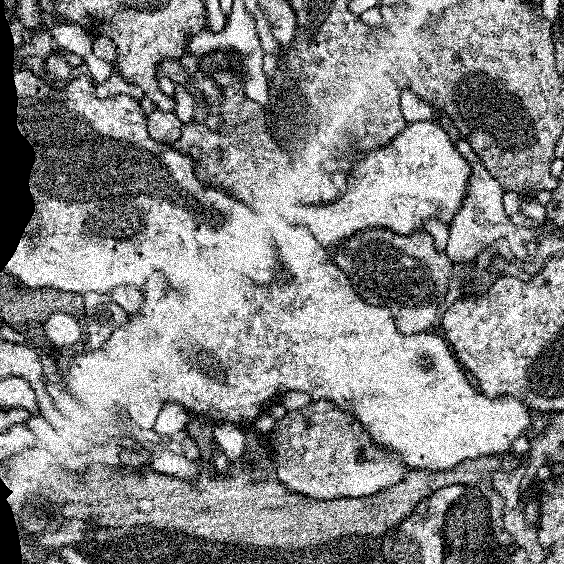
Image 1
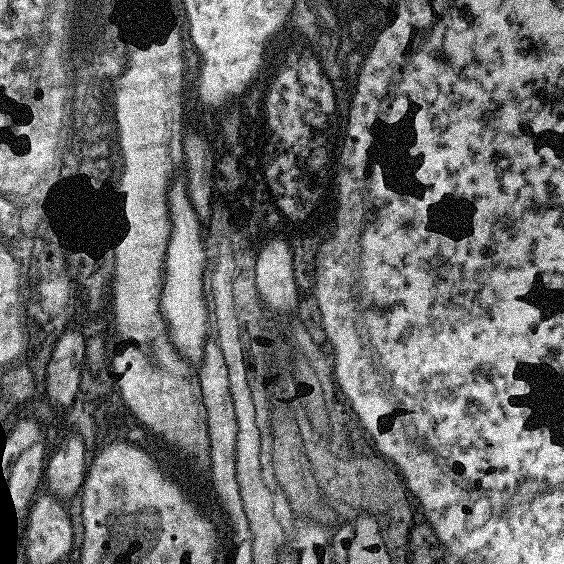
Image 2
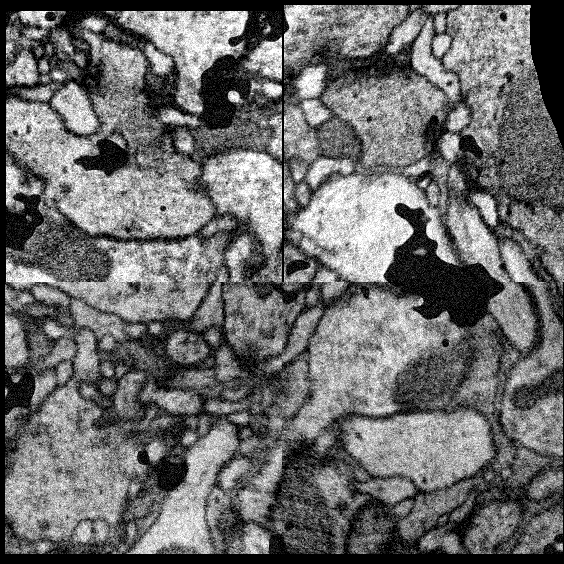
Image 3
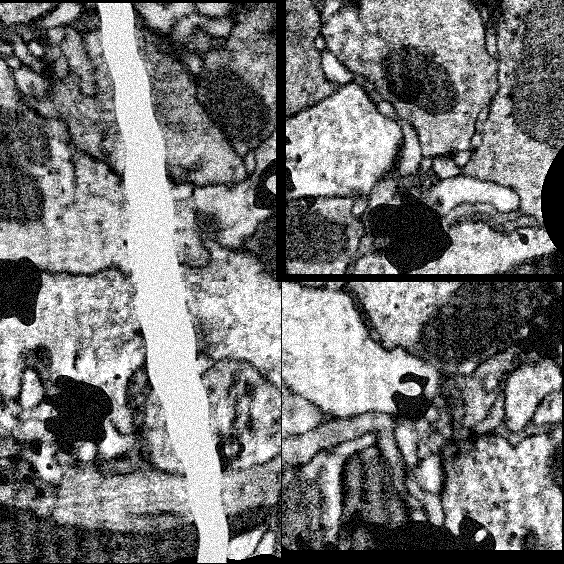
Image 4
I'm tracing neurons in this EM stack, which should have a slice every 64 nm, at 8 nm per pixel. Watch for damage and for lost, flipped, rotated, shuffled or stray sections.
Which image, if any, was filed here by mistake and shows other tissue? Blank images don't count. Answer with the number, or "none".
2

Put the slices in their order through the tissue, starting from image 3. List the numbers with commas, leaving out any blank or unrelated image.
3, 4, 1

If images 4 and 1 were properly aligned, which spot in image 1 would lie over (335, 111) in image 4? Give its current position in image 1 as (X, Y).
(414, 145)

